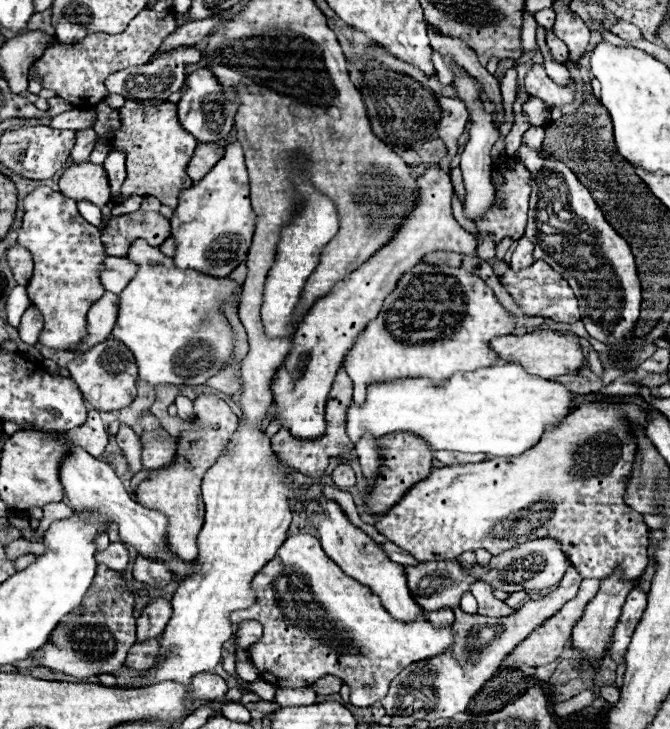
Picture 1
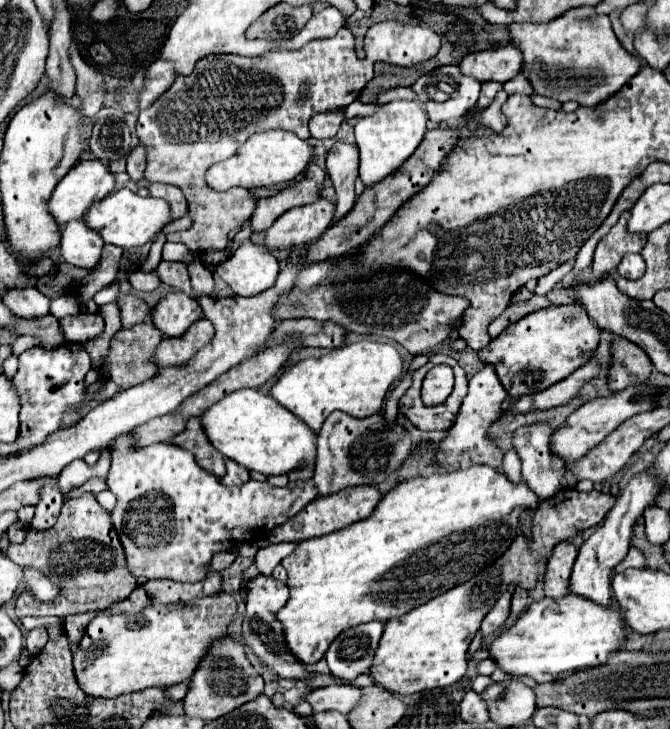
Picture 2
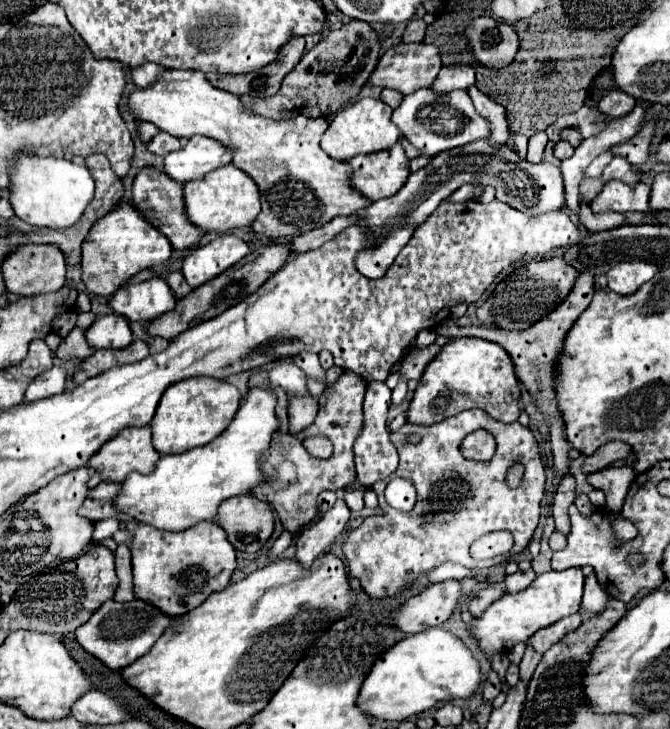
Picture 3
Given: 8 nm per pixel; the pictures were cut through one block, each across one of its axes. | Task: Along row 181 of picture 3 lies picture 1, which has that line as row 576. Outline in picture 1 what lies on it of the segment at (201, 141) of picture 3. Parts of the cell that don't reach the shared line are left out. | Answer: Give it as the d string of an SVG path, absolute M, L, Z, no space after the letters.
M72 448L72 452L68 452L64 462L62 462L60 480L64 484L66 496L70 498L70 506L76 512L90 510L94 516L116 522L120 526L120 538L126 546L136 548L136 552L144 558L166 564L168 570L174 572L176 580L184 580L184 578L200 572L200 566L196 562L184 562L174 552L170 552L168 540L166 540L168 518L162 512L156 512L152 508L138 504L136 500L132 500L130 494L126 492L124 484L120 482L120 478L114 474L114 470L106 462L90 456L82 448Z

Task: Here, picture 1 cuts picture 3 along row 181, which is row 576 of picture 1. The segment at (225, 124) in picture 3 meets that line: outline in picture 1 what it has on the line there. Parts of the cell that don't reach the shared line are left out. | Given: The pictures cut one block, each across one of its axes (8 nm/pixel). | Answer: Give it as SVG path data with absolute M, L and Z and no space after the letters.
M310 534L288 536L288 538L284 540L284 544L280 546L280 552L254 576L254 580L252 580L250 586L252 586L252 590L256 592L254 604L252 604L250 608L246 608L246 610L236 610L236 612L232 612L232 614L230 614L230 622L232 622L232 624L240 624L240 622L244 622L244 620L258 620L258 622L264 626L264 636L250 648L250 658L252 658L252 662L256 664L256 668L258 668L258 672L260 672L260 680L264 680L264 682L268 682L268 684L274 684L274 686L278 686L278 688L286 688L286 686L300 686L300 688L304 688L304 686L312 686L320 676L332 674L332 676L342 678L342 680L352 688L350 696L352 696L352 704L354 704L354 706L372 706L372 704L378 702L382 696L386 696L388 684L390 684L408 664L418 662L418 660L426 660L426 658L432 658L432 656L438 656L440 652L446 652L448 646L452 646L452 630L450 630L450 628L434 628L428 620L416 620L416 622L410 622L410 624L400 624L398 620L394 620L394 618L382 608L378 596L374 596L368 586L364 586L364 584L360 584L358 580L352 580L350 576L346 576L346 574L340 570L340 566L326 556L326 552L322 550L318 538L314 538L314 536L310 536Z

